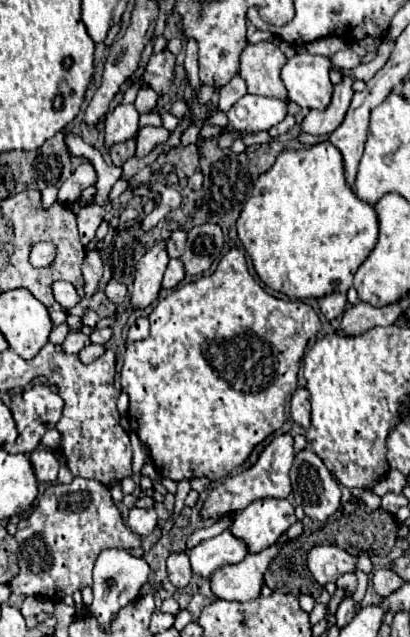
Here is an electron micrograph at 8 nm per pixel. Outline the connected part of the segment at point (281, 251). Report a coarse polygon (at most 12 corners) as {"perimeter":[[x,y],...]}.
{"perimeter":[[330,142],[282,150],[236,222],[288,298],[346,292],[378,218]]}

